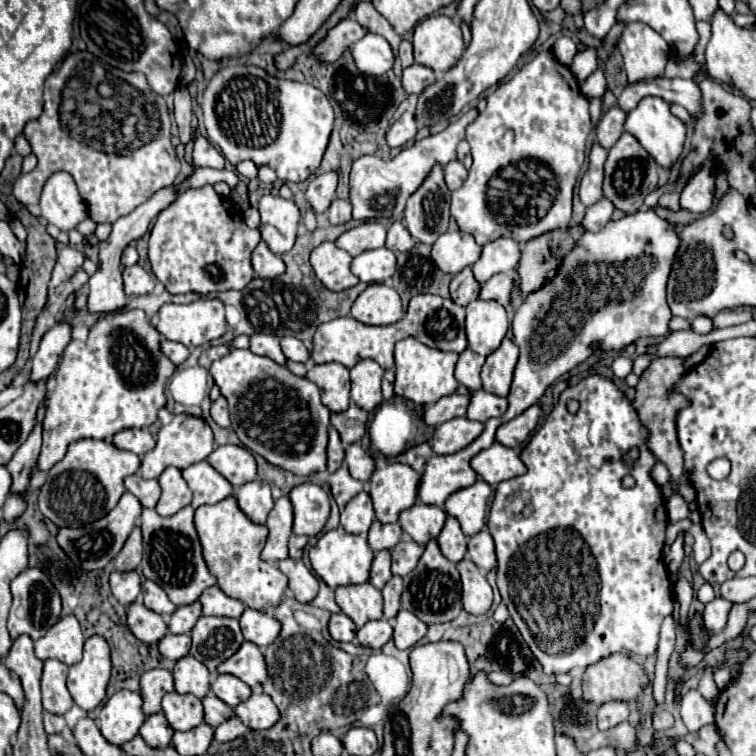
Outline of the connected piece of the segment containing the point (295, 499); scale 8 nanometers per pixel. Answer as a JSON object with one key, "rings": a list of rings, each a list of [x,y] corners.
{"rings":[[[301,483],[291,489],[289,499],[293,503],[293,533],[315,537],[321,533],[329,519],[329,497],[315,483]]]}

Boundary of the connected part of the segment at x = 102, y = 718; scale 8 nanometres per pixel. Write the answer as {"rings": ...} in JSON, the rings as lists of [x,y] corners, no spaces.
{"rings":[[[129,689],[117,691],[101,707],[97,717],[97,725],[103,737],[119,747],[137,735],[143,721],[145,715],[141,711],[141,695]]]}

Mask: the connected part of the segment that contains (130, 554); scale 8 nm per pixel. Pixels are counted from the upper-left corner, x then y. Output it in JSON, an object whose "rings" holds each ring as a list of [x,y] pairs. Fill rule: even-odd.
{"rings":[[[137,525],[137,527],[131,531],[131,535],[129,535],[125,547],[121,549],[121,553],[113,559],[117,571],[131,571],[131,569],[137,569],[137,567],[139,567],[143,556],[142,543],[142,532],[139,531],[139,525]]]}

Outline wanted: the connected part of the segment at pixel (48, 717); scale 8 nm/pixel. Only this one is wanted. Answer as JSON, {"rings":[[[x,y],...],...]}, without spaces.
{"rings":[[[43,713],[43,725],[45,725],[45,731],[47,733],[63,733],[67,723],[61,715],[53,715],[53,713]]]}

